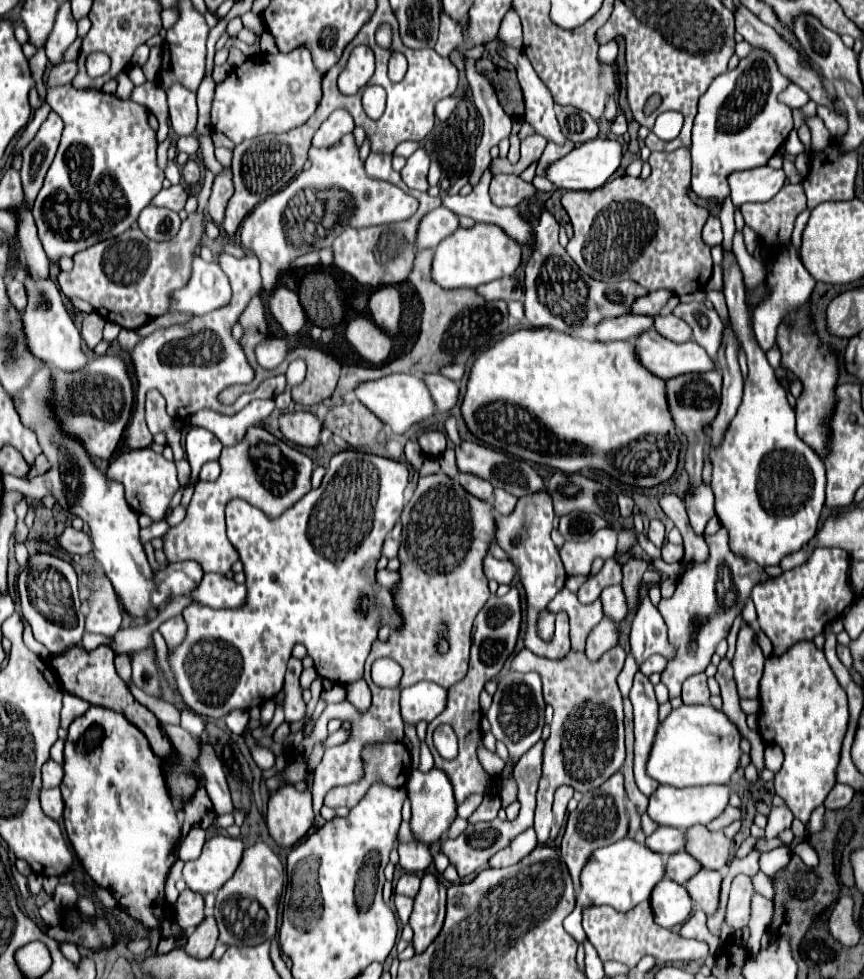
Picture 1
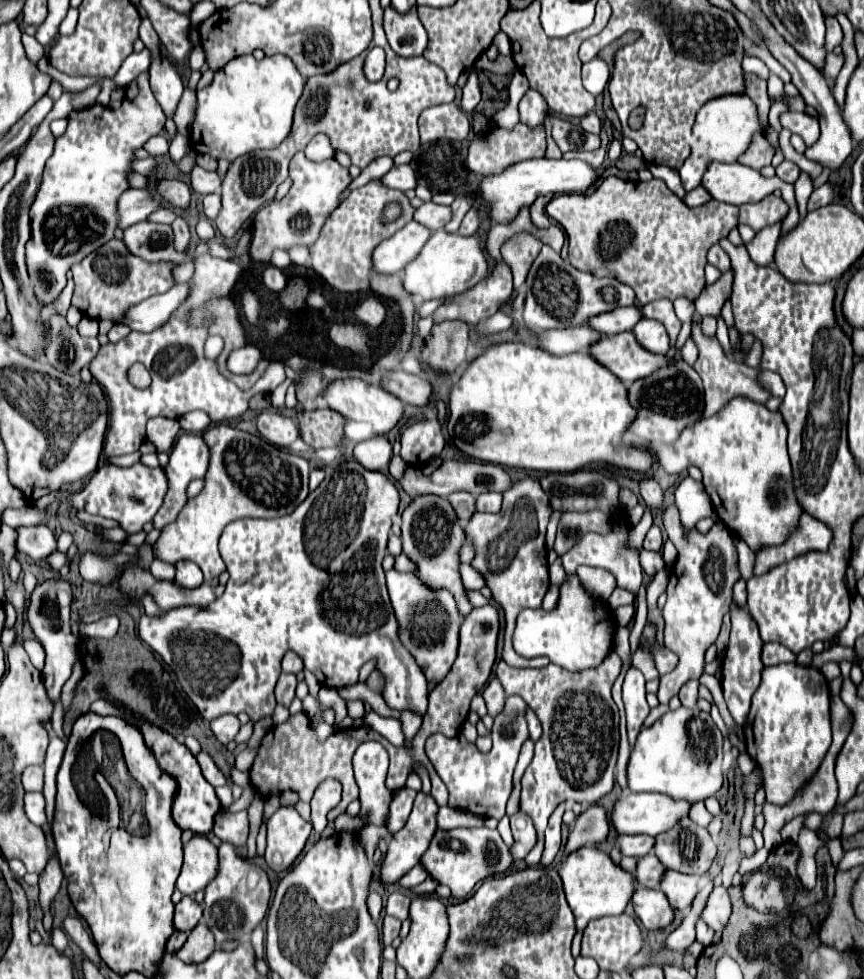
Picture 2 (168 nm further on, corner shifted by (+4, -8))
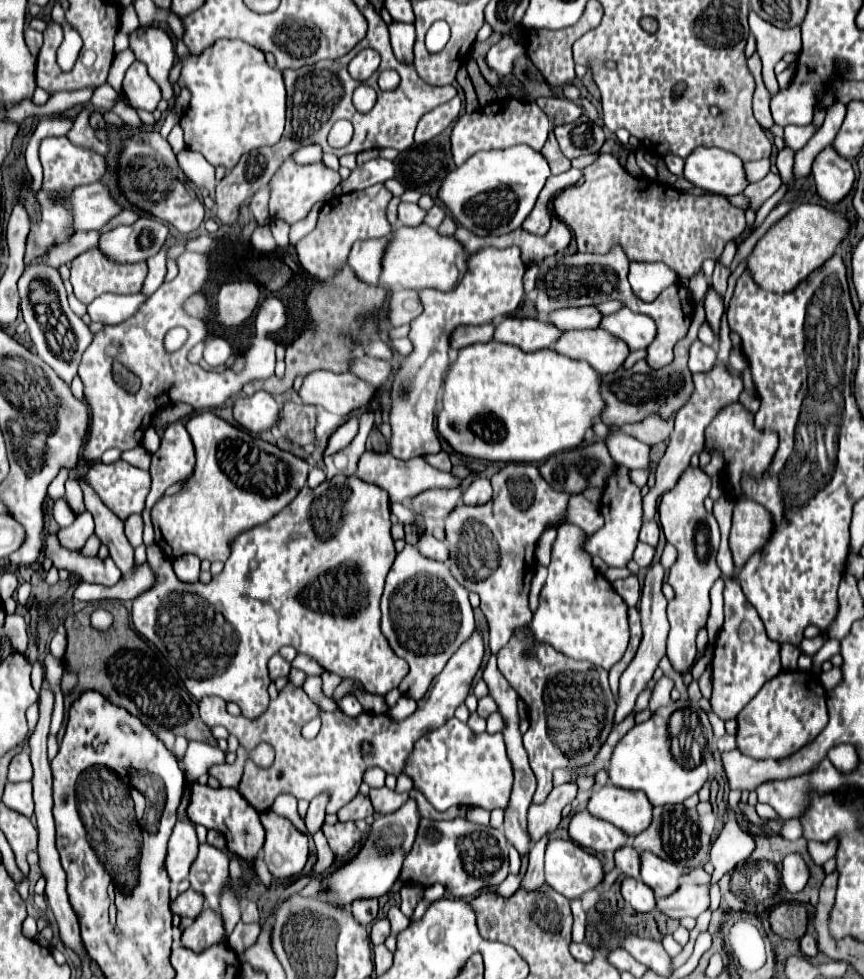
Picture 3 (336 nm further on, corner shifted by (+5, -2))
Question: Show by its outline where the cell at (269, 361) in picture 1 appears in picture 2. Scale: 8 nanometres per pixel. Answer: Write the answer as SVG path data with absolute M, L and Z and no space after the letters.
M246 345L240 349L234 349L228 359L226 359L226 367L232 373L250 373L254 371L256 363L262 359L260 351L254 345Z

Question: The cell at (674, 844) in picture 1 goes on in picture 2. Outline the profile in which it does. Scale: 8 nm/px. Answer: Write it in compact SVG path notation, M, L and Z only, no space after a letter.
M618 835L616 845L620 847L622 855L640 857L652 851L652 837L650 835Z

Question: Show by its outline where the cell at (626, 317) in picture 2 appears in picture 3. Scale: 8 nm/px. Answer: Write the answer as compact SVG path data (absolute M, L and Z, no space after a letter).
M567 307L551 313L549 321L553 321L559 329L597 329L603 319L603 313L597 307Z

